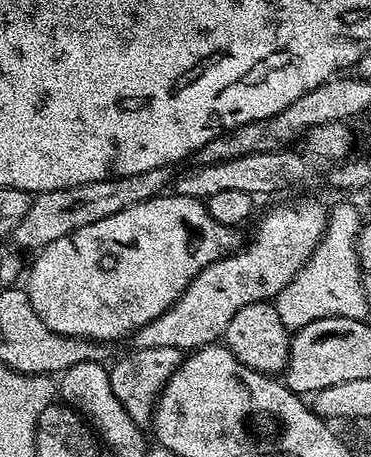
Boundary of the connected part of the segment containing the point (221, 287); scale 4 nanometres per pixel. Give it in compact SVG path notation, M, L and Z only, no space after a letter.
M303 200L299 205L279 204L269 209L255 228L255 241L248 248L240 247L230 256L205 266L165 314L133 333L134 347L153 350L157 346L169 346L190 354L196 348L216 343L241 306L274 301L279 291L293 282L322 240L328 211L327 204L318 204L315 200Z

